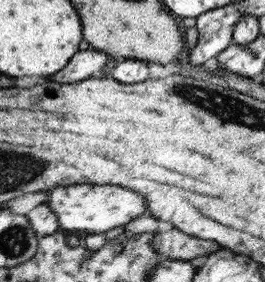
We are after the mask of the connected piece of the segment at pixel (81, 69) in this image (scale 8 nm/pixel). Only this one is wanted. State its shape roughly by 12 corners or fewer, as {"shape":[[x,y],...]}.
{"shape":[[81,50],[46,80],[78,82],[104,67],[106,54]]}

